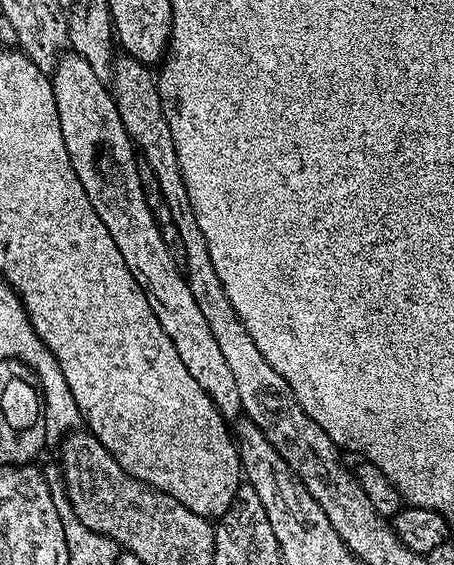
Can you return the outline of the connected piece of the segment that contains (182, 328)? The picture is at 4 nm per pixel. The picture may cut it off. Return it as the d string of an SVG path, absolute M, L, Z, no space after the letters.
M72 53L62 54L58 58L51 72L51 82L55 105L59 109L63 145L67 145L75 177L79 177L79 185L83 185L87 201L91 201L95 213L99 213L99 221L107 225L111 241L119 245L119 253L123 253L123 261L127 269L131 269L131 277L135 277L139 289L143 289L147 305L151 305L155 317L159 317L163 333L171 337L171 345L175 345L175 353L179 353L179 361L183 361L187 373L195 377L199 389L211 397L226 420L236 420L242 410L235 377L227 361L223 361L223 353L199 305L195 305L195 297L191 297L189 283L178 260L177 263L173 260L161 236L162 228L154 216L146 188L141 188L141 175L137 172L138 156L128 133L123 129L123 121L119 117L119 109L115 109L112 94L106 84L95 77L87 61Z

